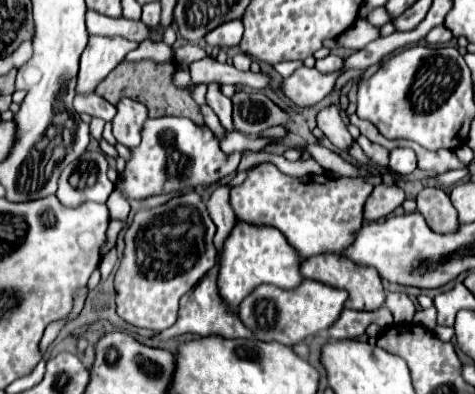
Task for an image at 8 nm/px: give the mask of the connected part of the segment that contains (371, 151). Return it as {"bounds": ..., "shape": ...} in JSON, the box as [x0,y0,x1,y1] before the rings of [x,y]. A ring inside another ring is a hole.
{"bounds":[357,137,389,167],"shape":[[[359,137],[357,139],[357,143],[359,143],[359,147],[363,149],[363,153],[373,161],[373,163],[377,163],[377,165],[381,165],[381,167],[387,167],[389,165],[389,151],[385,149],[385,147],[381,147],[381,145],[377,145],[377,143],[371,143],[367,137]]]}

